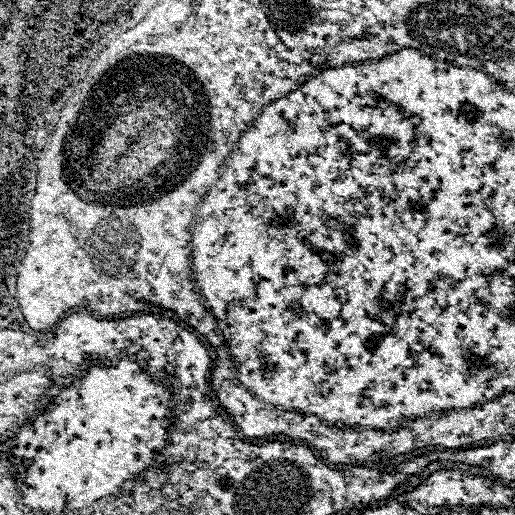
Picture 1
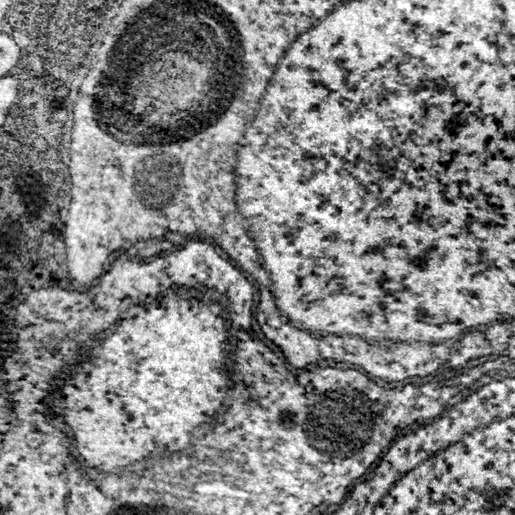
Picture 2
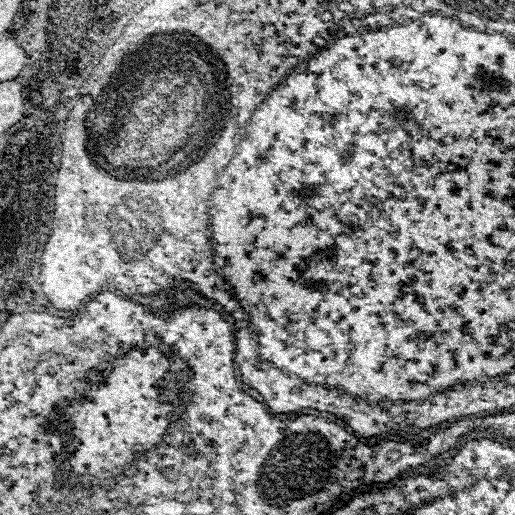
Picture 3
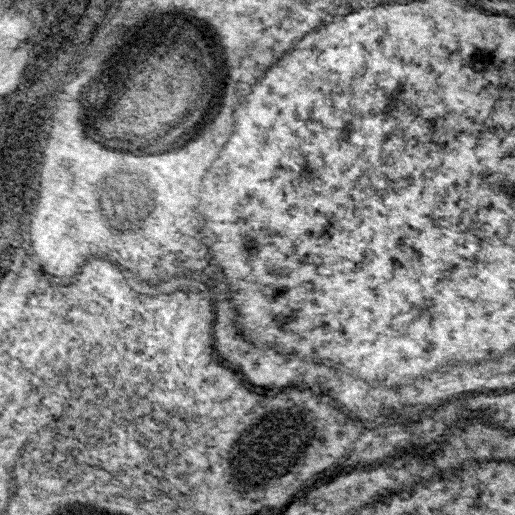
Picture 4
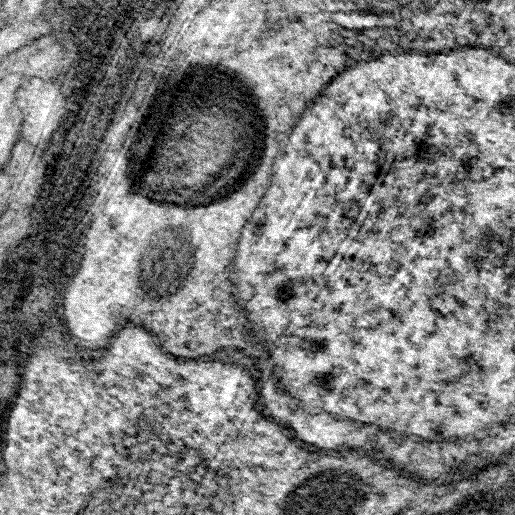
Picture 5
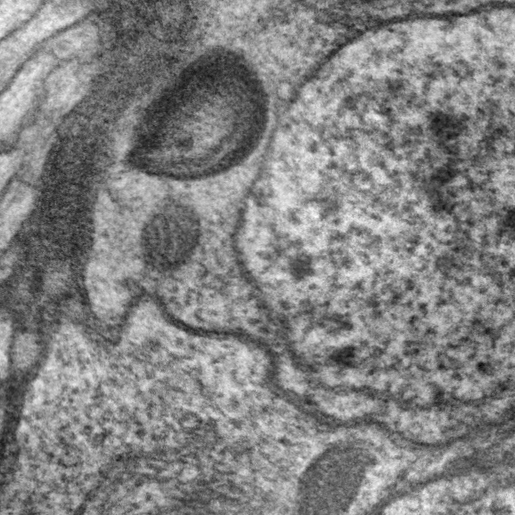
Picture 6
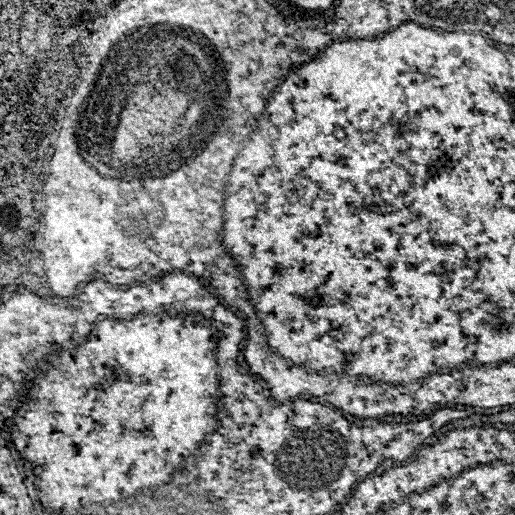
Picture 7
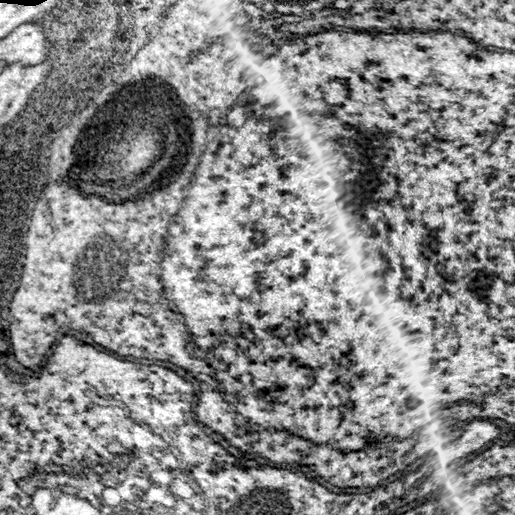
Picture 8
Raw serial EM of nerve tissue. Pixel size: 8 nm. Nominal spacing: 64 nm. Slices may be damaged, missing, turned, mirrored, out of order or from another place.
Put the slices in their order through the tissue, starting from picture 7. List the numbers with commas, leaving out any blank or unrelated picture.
7, 2, 1, 3, 4, 5, 6, 8

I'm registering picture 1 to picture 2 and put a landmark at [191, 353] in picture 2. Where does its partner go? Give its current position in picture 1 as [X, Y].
[141, 408]

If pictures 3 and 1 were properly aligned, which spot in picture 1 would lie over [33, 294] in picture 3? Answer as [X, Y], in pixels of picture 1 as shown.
[8, 316]

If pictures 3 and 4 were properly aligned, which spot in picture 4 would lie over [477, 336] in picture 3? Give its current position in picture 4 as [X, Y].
[471, 311]

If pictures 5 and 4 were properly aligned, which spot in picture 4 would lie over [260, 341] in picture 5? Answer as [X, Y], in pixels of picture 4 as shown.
[219, 285]

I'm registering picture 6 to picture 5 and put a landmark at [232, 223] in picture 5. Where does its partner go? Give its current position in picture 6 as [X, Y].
[235, 193]

